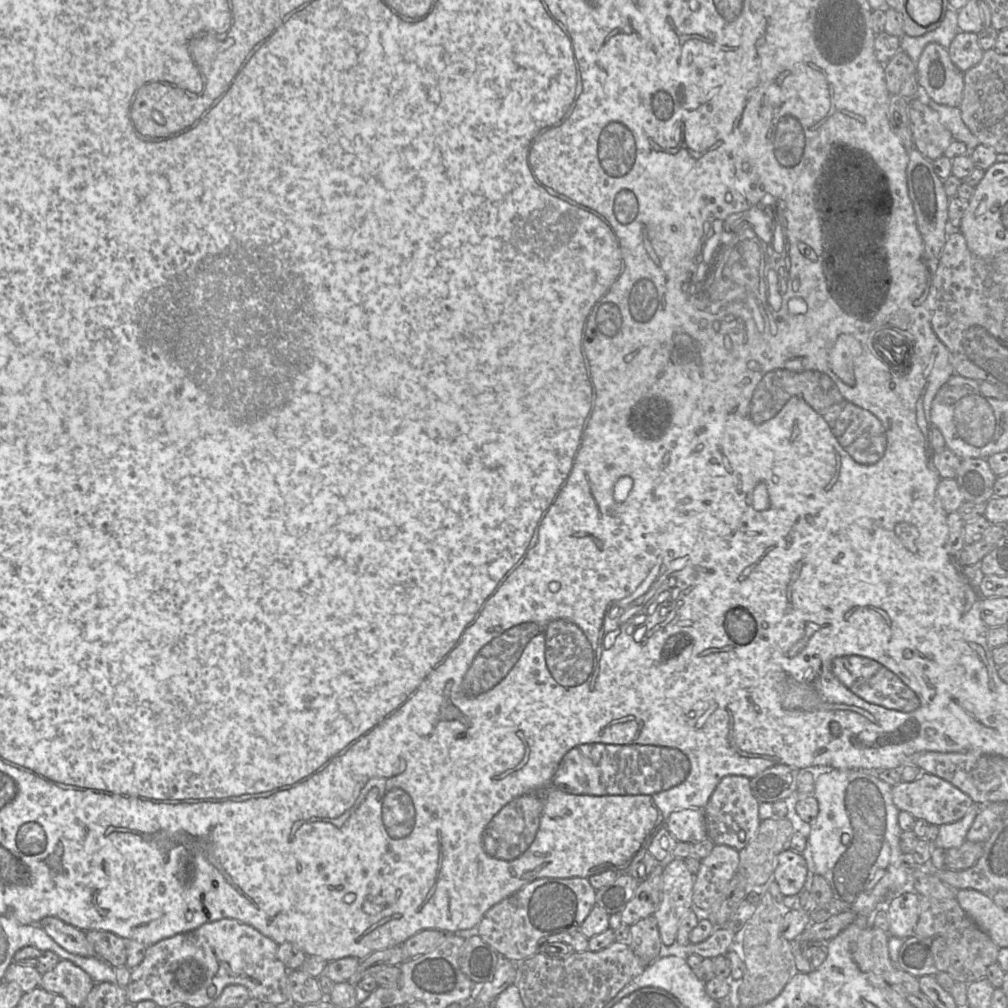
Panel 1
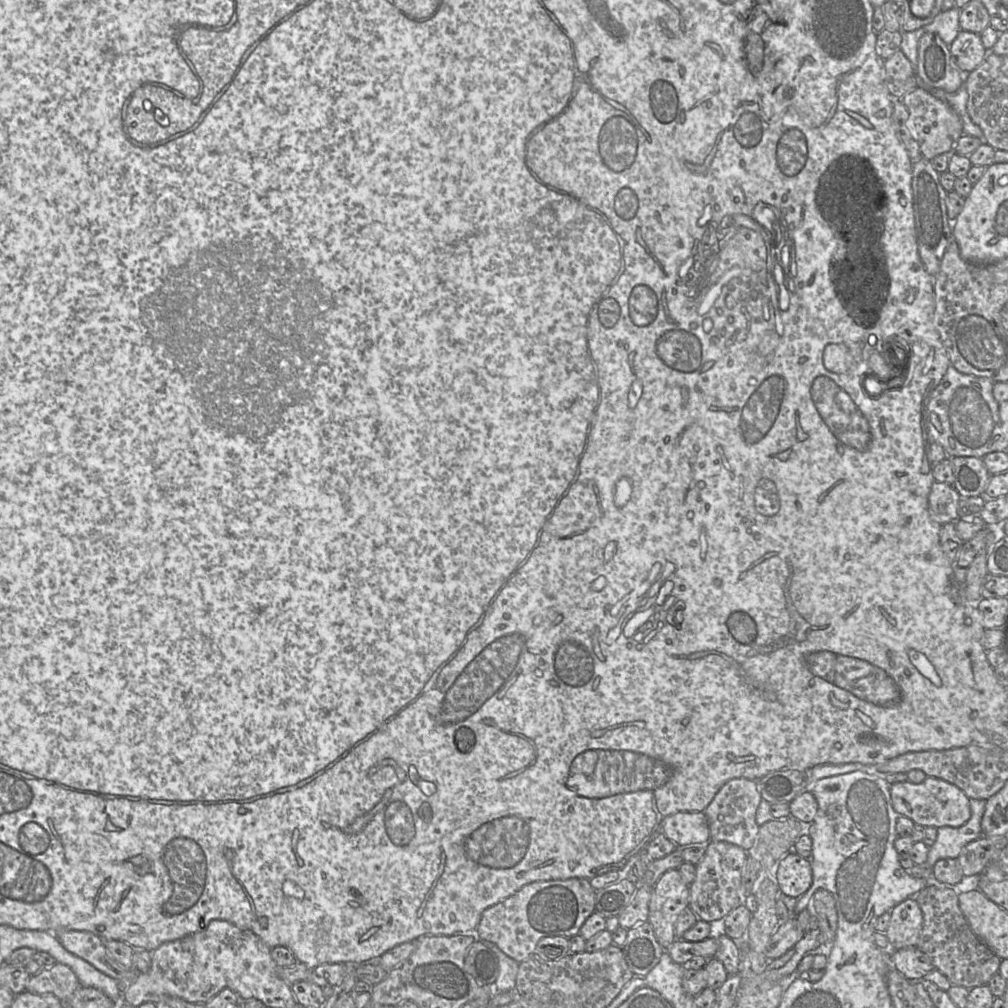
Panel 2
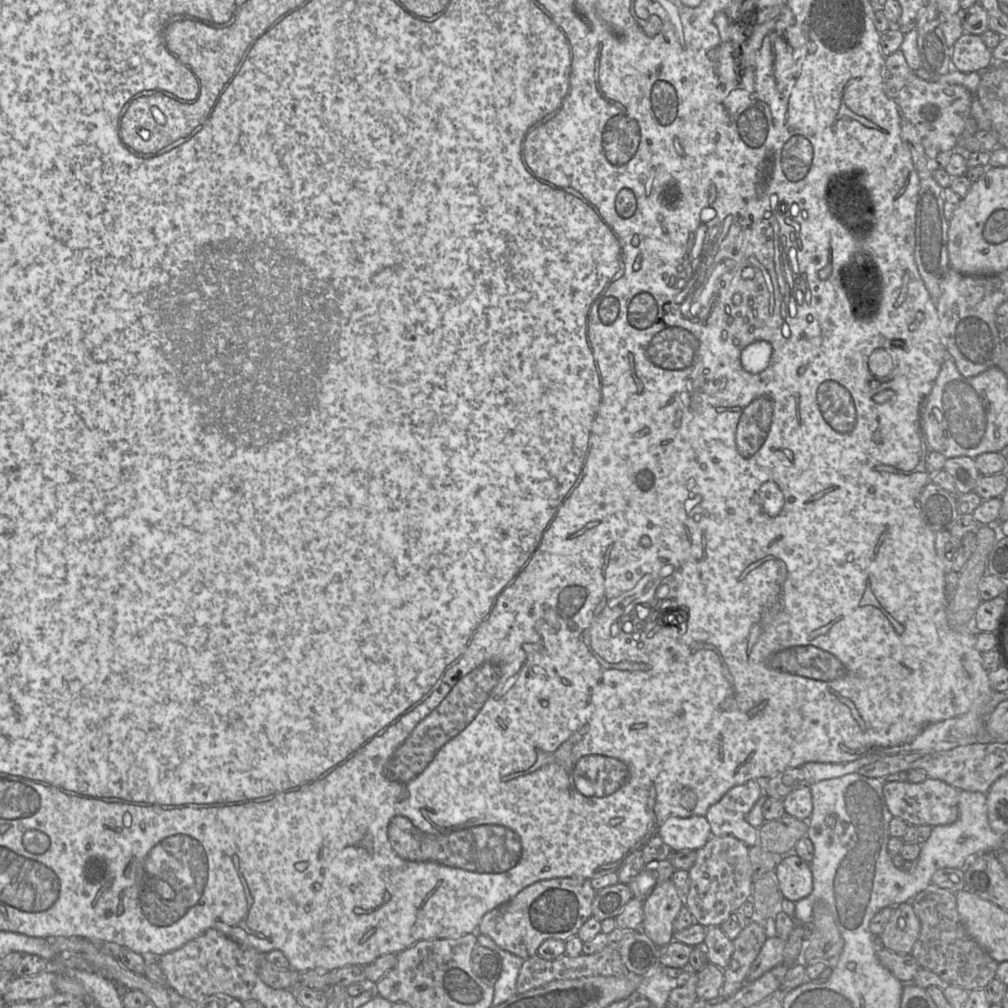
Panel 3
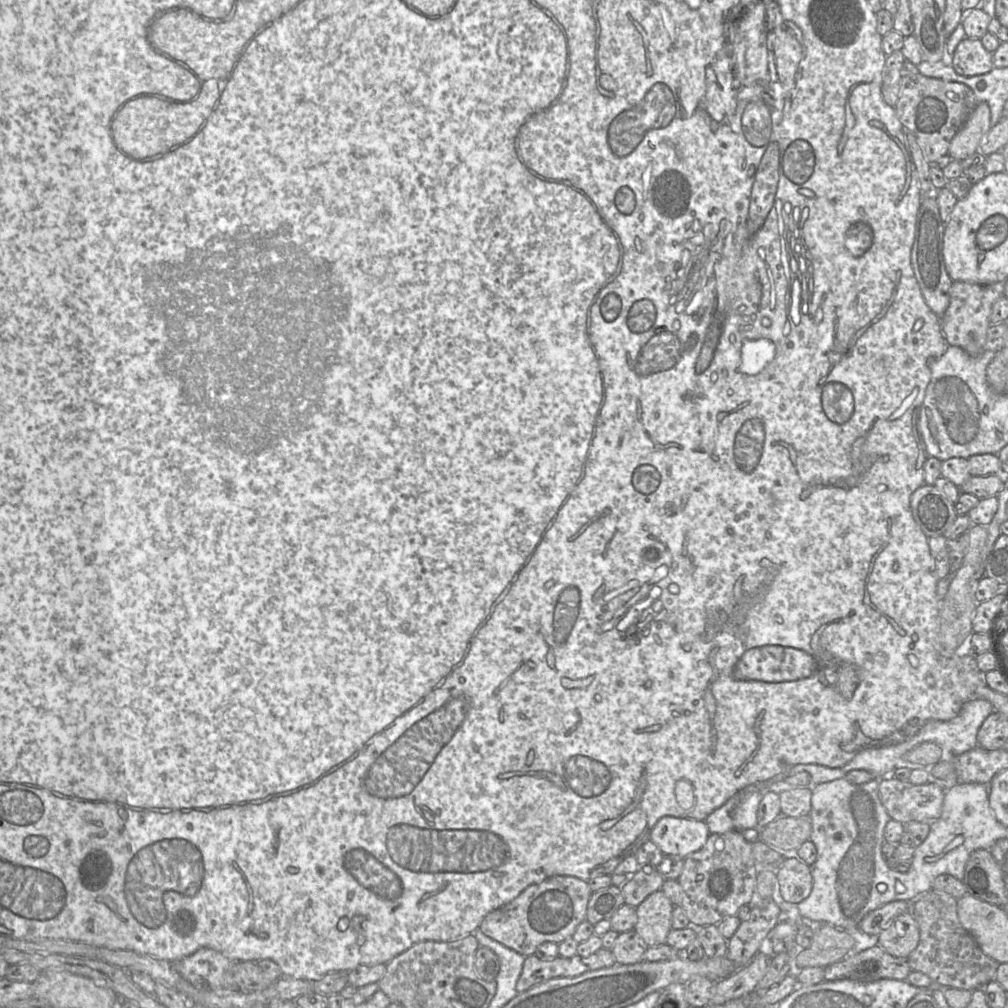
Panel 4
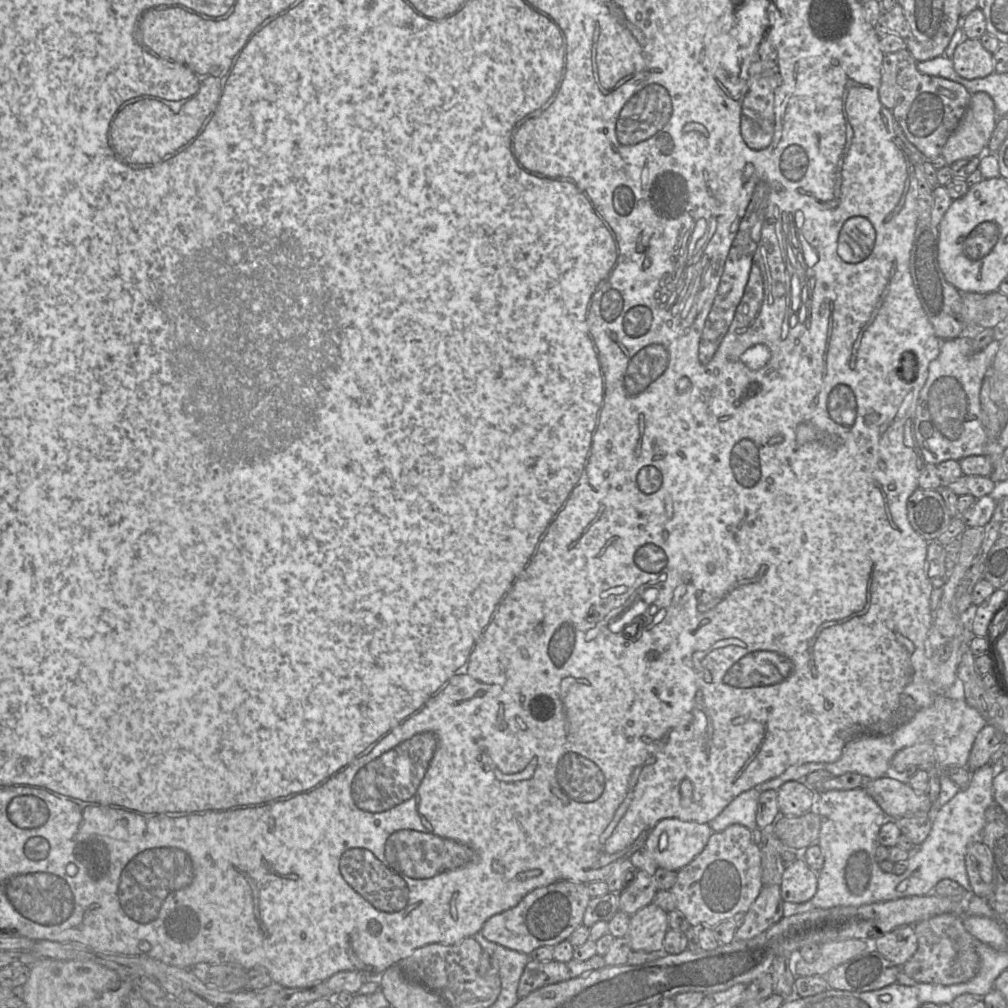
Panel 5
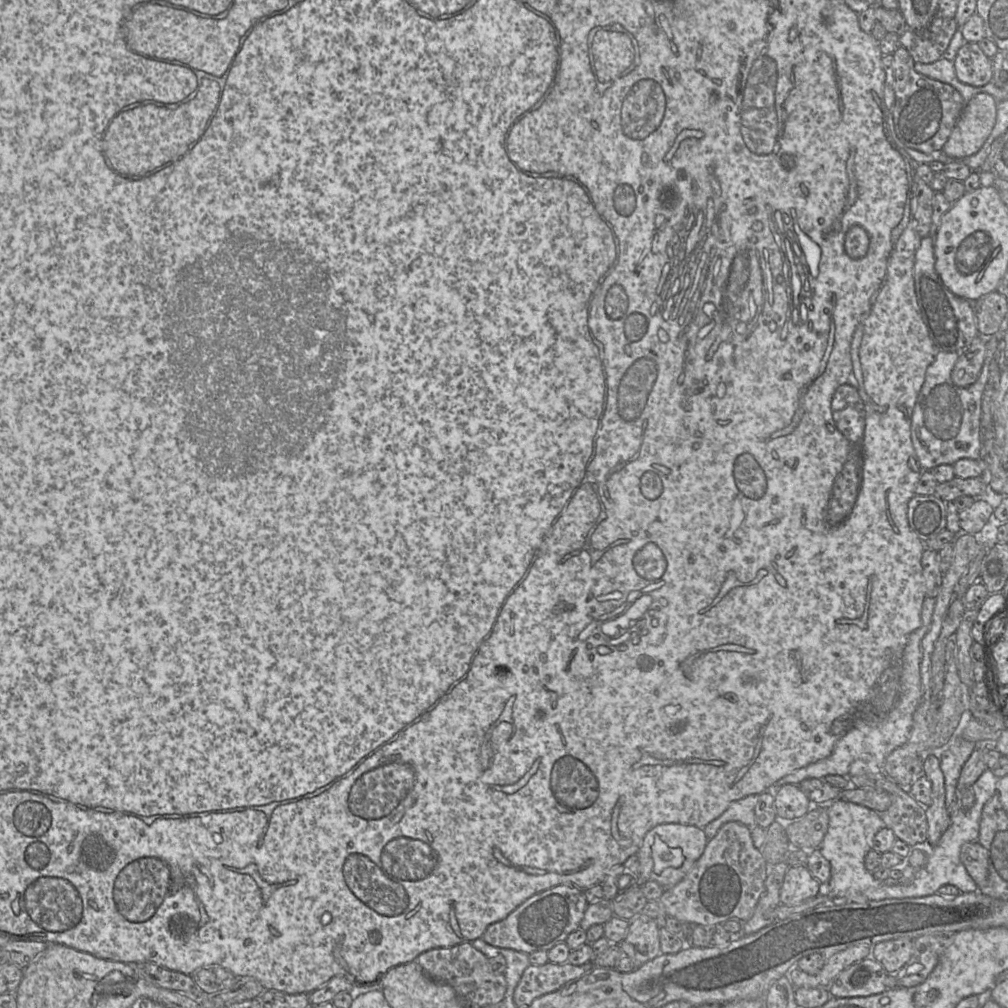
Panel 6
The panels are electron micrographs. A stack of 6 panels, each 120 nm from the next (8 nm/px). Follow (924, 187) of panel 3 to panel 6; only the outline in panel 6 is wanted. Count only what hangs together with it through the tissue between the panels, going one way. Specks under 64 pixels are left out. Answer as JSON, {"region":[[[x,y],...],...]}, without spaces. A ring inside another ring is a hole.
{"region":[[[934,237],[920,239],[915,253],[914,285],[922,319],[938,351],[962,354],[979,335],[973,302],[958,297],[943,283],[935,269]]]}

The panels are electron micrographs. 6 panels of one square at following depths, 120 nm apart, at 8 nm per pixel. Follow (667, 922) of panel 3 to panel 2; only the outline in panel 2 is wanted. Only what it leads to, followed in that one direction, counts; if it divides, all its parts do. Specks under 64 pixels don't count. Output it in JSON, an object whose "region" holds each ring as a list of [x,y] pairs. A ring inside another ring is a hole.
{"region":[[[677,868],[666,871],[653,887],[649,902],[648,922],[655,937],[663,948],[669,947],[676,939],[675,925],[679,915],[689,906],[689,885],[683,880]]]}

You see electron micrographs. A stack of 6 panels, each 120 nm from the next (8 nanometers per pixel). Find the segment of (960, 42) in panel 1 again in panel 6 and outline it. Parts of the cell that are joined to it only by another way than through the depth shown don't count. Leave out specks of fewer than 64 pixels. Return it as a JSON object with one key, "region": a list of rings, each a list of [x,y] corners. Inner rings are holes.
{"region":[[[965,42],[954,59],[955,73],[964,84],[980,87],[993,78],[992,58],[989,58],[976,42]]]}

